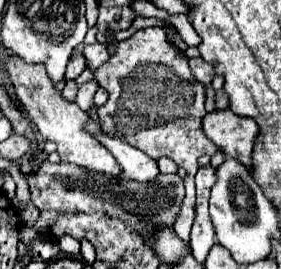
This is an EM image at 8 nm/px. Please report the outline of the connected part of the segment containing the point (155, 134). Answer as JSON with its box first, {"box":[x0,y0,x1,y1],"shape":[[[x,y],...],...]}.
{"box":[95,27,219,241],"shape":[[[163,27],[139,29],[125,41],[111,37],[109,45],[113,47],[109,61],[95,71],[95,81],[109,93],[109,101],[97,109],[103,131],[141,149],[153,159],[169,157],[185,169],[185,199],[173,229],[179,231],[183,241],[189,241],[195,218],[197,159],[201,155],[213,157],[219,151],[201,131],[201,117],[207,113],[203,105],[205,87],[191,75],[187,59],[179,57],[167,43]]]}

